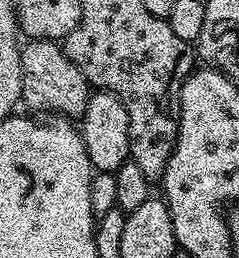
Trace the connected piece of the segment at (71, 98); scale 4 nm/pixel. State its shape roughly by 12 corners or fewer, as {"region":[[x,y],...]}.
{"region":[[59,42],[20,49],[28,111],[72,120],[92,96]]}

